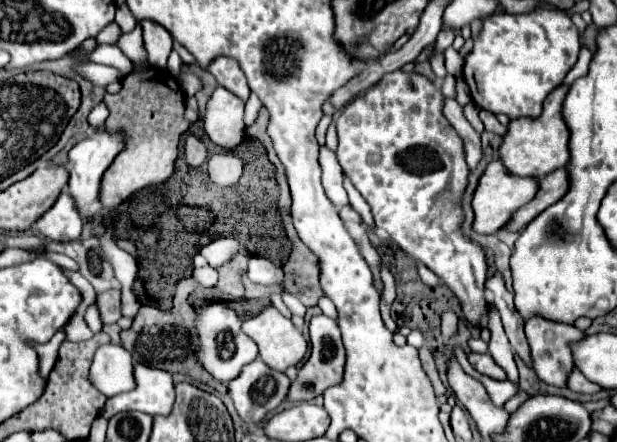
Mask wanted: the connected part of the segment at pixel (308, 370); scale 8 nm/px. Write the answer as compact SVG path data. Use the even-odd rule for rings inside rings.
M326 315L312 317L312 321L310 321L310 341L312 341L312 353L310 353L310 359L298 371L298 377L292 381L292 387L288 391L290 401L314 399L314 397L322 395L326 387L332 387L332 385L342 381L346 353L344 353L344 345L342 345L342 339L340 339L338 323L330 317L326 317Z

